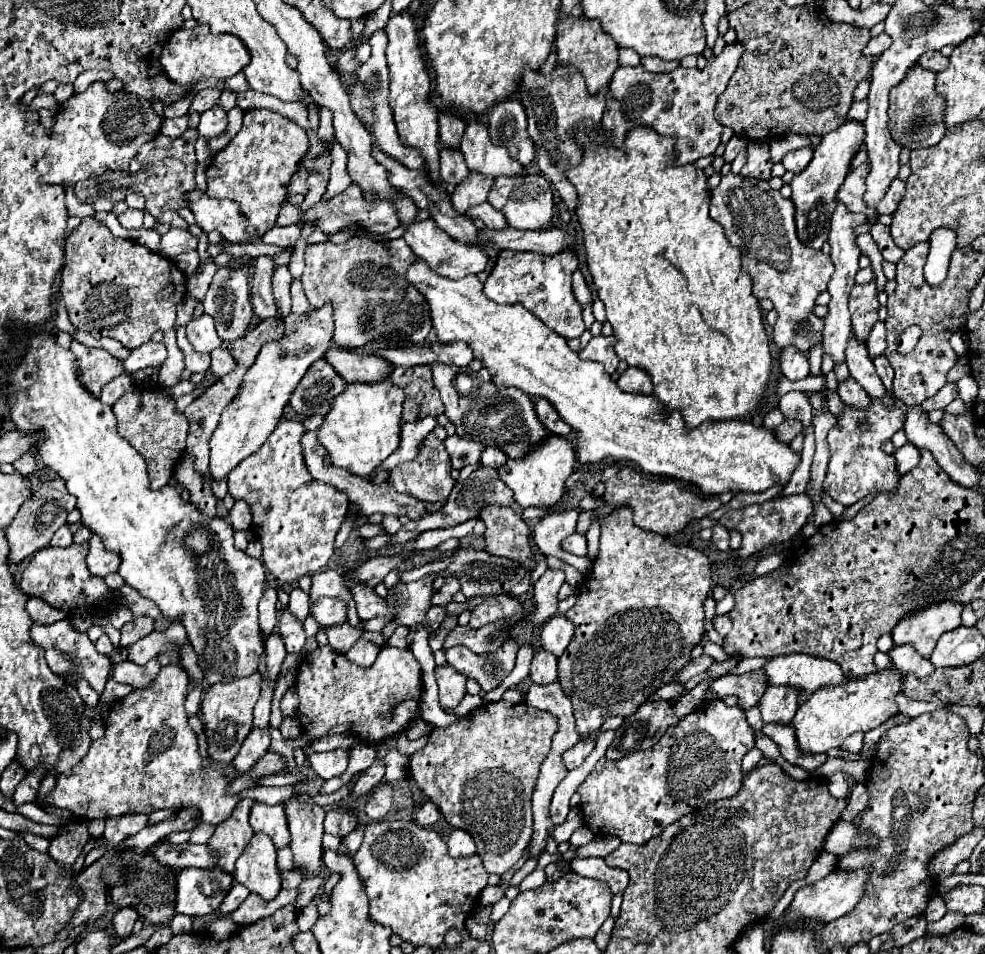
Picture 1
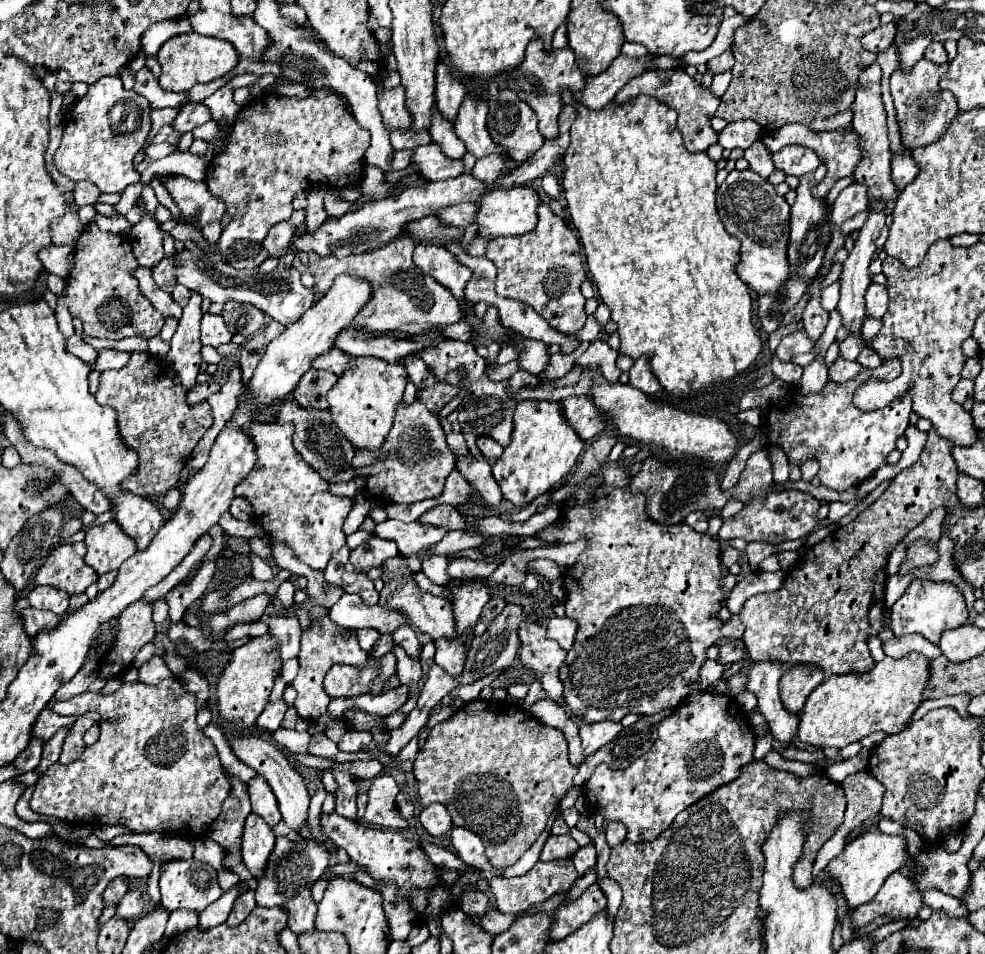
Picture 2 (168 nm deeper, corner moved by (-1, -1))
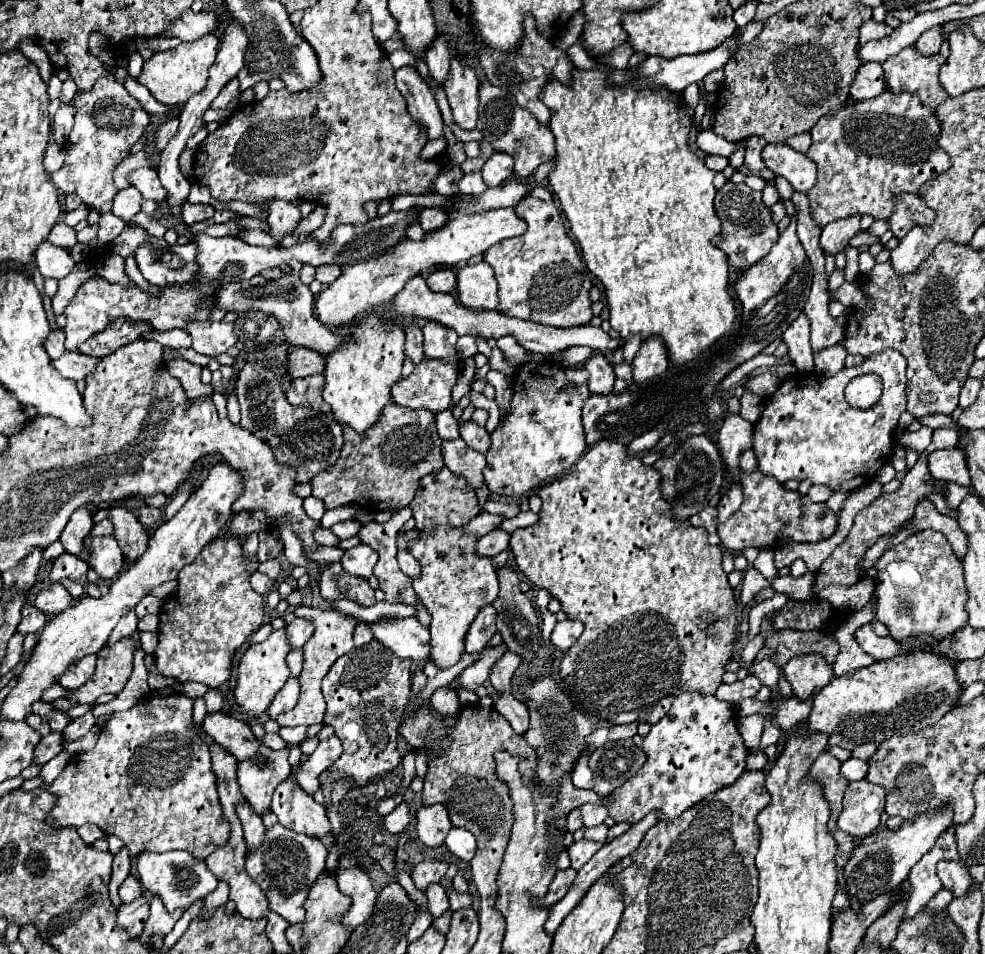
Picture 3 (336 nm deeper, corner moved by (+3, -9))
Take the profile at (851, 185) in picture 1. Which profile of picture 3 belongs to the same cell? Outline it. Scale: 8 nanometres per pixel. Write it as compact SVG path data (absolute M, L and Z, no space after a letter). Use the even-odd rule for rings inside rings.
M851 216L851 218L843 218L843 220L835 220L827 226L823 226L823 234L821 234L821 250L825 254L837 254L841 250L847 248L849 238L859 230L859 220L861 216Z

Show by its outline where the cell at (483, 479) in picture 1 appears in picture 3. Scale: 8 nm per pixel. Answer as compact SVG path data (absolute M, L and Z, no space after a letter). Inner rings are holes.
M359 544L351 550L345 550L341 558L341 566L345 572L361 578L369 578L373 574L373 566L377 562L377 552L371 546Z

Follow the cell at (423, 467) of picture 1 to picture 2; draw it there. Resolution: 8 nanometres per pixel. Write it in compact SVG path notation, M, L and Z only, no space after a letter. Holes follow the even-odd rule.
M419 400L409 406L399 404L399 412L395 414L395 424L387 436L387 444L383 444L383 452L379 456L367 456L367 452L355 452L353 466L359 470L357 476L369 476L367 490L381 502L401 502L413 504L425 498L439 498L443 492L443 484L449 472L455 468L455 456L447 448L443 428L437 420L437 414L427 412ZM393 436L407 436L393 448ZM385 456L385 460L379 460Z

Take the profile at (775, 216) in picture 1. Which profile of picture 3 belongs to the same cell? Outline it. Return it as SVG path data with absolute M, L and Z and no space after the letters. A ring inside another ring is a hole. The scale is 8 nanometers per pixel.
M727 182L721 190L717 190L715 212L721 220L721 234L717 236L717 240L713 240L713 244L717 244L717 248L721 248L727 254L729 262L735 268L747 270L749 266L765 258L771 246L777 244L779 232L775 222L771 220L771 210L763 204L761 192L751 190L747 184Z

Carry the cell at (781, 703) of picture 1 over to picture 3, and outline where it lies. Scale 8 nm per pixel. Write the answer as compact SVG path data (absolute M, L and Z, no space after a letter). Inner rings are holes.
M799 654L789 660L783 670L787 680L791 682L795 696L801 700L811 696L813 692L819 692L833 678L833 668L829 668L823 656L817 654Z

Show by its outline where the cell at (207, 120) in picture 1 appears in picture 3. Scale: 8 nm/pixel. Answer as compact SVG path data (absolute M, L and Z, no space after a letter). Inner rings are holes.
M233 78L233 80L229 80L225 86L223 86L223 90L219 92L219 96L213 100L213 104L211 104L211 108L225 108L235 96L239 94L239 80L237 78Z

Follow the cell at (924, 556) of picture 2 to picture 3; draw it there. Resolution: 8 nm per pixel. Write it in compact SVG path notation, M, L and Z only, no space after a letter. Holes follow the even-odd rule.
M921 530L905 542L889 548L875 564L875 620L889 628L893 640L905 638L935 638L943 640L947 634L967 624L965 604L969 600L963 562L955 556L951 544L941 532Z

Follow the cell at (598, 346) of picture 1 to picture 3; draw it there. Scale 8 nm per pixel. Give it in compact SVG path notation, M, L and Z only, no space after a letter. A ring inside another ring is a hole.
M597 354L591 360L587 360L583 366L589 372L589 390L593 394L607 396L607 394L613 392L613 382L615 382L613 366L601 354Z

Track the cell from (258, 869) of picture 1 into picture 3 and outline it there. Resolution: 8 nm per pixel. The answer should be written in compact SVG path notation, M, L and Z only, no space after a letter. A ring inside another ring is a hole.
M239 802L235 806L235 812L243 824L243 832L245 832L245 842L247 842L247 848L259 848L259 844L263 842L263 836L265 836L265 826L263 826L263 820L257 812L253 812L251 804L249 802Z

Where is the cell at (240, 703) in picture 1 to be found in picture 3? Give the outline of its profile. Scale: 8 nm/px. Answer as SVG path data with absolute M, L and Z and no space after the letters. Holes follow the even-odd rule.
M285 628L273 630L265 642L251 644L247 648L247 652L243 654L243 658L239 662L239 678L237 678L237 688L235 688L237 704L243 708L245 714L257 716L263 710L267 710L269 704L273 702L275 694L283 688L283 684L291 676L291 670L285 662L285 656L289 654L289 650L291 650L291 644L287 640Z

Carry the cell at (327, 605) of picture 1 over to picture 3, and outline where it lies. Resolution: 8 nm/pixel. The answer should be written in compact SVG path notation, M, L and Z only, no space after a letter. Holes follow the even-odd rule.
M399 618L393 622L377 620L369 624L375 638L391 648L399 658L423 662L429 658L429 632L417 618Z

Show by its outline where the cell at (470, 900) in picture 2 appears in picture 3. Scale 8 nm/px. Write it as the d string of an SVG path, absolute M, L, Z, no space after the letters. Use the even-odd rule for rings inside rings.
M443 876L439 884L445 888L445 892L447 892L447 898L449 898L449 906L451 906L451 910L453 910L453 912L455 912L455 910L459 910L459 908L471 906L471 896L469 896L469 894L455 892L455 888L453 888L451 880L447 880L447 878Z

